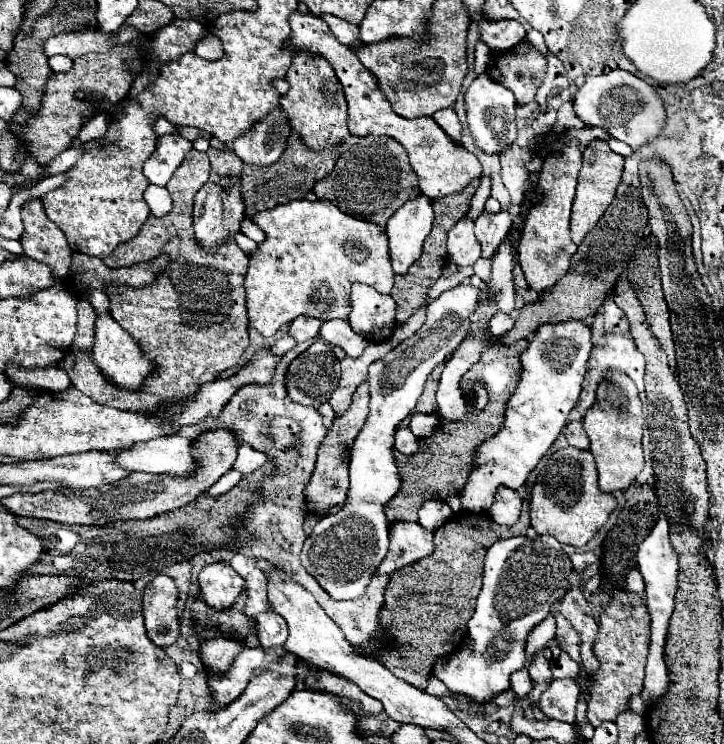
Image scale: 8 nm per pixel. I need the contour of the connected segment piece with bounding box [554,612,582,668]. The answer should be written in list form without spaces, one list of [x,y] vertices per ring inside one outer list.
[[[556,612],[554,614],[556,616],[556,638],[558,638],[558,642],[562,644],[562,650],[564,652],[568,652],[574,660],[578,660],[578,664],[580,664],[580,668],[582,668],[582,661],[580,658],[580,650],[578,650],[578,632],[574,630],[574,626],[570,626],[570,622],[566,620],[566,618],[562,618],[562,614],[560,612]]]

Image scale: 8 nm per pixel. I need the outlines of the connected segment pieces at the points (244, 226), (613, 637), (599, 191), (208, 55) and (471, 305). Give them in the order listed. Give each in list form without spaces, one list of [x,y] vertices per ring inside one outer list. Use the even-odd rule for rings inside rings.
[[[242,220],[242,224],[240,224],[240,230],[248,236],[248,238],[252,238],[254,242],[264,242],[266,240],[266,234],[264,234],[264,230],[260,228],[260,226],[256,226],[254,222],[248,222],[248,220]]]
[[[616,592],[610,600],[610,604],[604,608],[600,616],[600,628],[594,642],[594,654],[600,660],[600,672],[594,676],[594,690],[588,704],[588,722],[596,728],[604,720],[616,720],[616,716],[624,710],[628,710],[628,698],[632,694],[642,692],[642,680],[644,680],[644,666],[648,656],[648,638],[650,638],[650,614],[646,606],[640,602],[640,598],[632,592]]]
[[[592,140],[584,148],[584,164],[578,176],[578,188],[576,188],[576,198],[572,206],[572,222],[570,222],[570,236],[576,244],[582,242],[582,238],[596,226],[600,216],[612,204],[616,188],[620,184],[622,170],[624,170],[624,158],[612,152],[604,140]]]
[[[208,34],[204,36],[198,44],[196,44],[196,50],[194,50],[198,56],[202,56],[204,60],[220,60],[224,56],[224,48],[222,48],[222,42],[218,36],[214,34]]]
[[[460,284],[452,290],[442,292],[436,300],[432,300],[426,306],[428,318],[422,324],[422,328],[414,336],[410,336],[402,344],[398,344],[394,350],[390,350],[384,358],[370,364],[370,372],[368,372],[370,414],[368,414],[366,424],[360,430],[360,434],[354,440],[352,450],[350,450],[350,492],[346,496],[346,502],[338,510],[328,512],[326,516],[322,516],[316,522],[316,526],[312,528],[312,534],[306,538],[304,548],[302,548],[302,566],[336,600],[362,598],[362,594],[366,594],[366,586],[370,584],[372,576],[376,574],[382,558],[388,554],[388,542],[390,540],[388,540],[388,522],[386,522],[386,516],[384,516],[384,504],[400,488],[400,474],[396,470],[396,462],[394,462],[394,456],[392,456],[396,426],[416,408],[416,402],[422,396],[428,374],[440,362],[444,362],[460,346],[460,342],[466,338],[468,328],[472,324],[470,316],[476,312],[478,304],[480,304],[480,290],[474,288],[474,286]]]

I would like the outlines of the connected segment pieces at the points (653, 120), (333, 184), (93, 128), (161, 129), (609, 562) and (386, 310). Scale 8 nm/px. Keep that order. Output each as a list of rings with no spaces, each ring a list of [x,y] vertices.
[[[626,70],[586,76],[584,86],[578,88],[574,96],[574,112],[588,126],[604,128],[612,138],[626,142],[632,150],[640,150],[644,144],[658,138],[666,126],[666,110],[662,98],[658,98],[658,90]]]
[[[366,136],[338,158],[332,174],[314,186],[318,198],[334,202],[342,212],[386,228],[388,218],[408,200],[420,196],[418,178],[410,168],[408,154],[400,142],[390,136]]]
[[[98,114],[84,124],[78,136],[72,140],[70,146],[78,146],[90,140],[103,137],[108,127],[109,115]]]
[[[158,116],[158,118],[154,120],[152,128],[154,128],[154,132],[156,132],[158,136],[162,136],[162,134],[176,134],[174,126],[172,126],[172,124],[170,124],[166,118],[162,118],[162,116]]]
[[[634,482],[624,492],[624,498],[626,498],[626,506],[618,514],[614,528],[606,532],[606,536],[602,538],[602,544],[600,544],[600,576],[602,576],[600,590],[610,596],[614,594],[614,590],[622,588],[622,580],[626,578],[626,572],[636,568],[638,544],[642,542],[642,538],[646,538],[646,534],[654,528],[654,522],[656,522],[658,502],[656,502],[656,492],[654,492],[654,488],[650,488],[650,484]]]
[[[354,284],[350,302],[350,326],[360,336],[366,336],[374,326],[396,324],[396,302],[388,294],[380,294],[366,284]]]

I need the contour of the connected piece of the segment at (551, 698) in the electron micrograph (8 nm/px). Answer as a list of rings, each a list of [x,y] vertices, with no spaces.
[[[554,680],[542,692],[538,700],[538,708],[546,718],[574,724],[578,696],[580,696],[580,688],[574,680]]]

